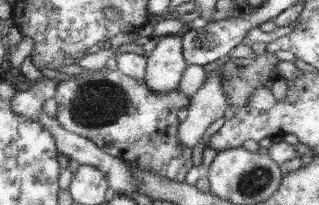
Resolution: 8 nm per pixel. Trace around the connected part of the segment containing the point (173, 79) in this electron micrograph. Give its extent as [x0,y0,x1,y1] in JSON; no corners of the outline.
[144,34,189,94]

